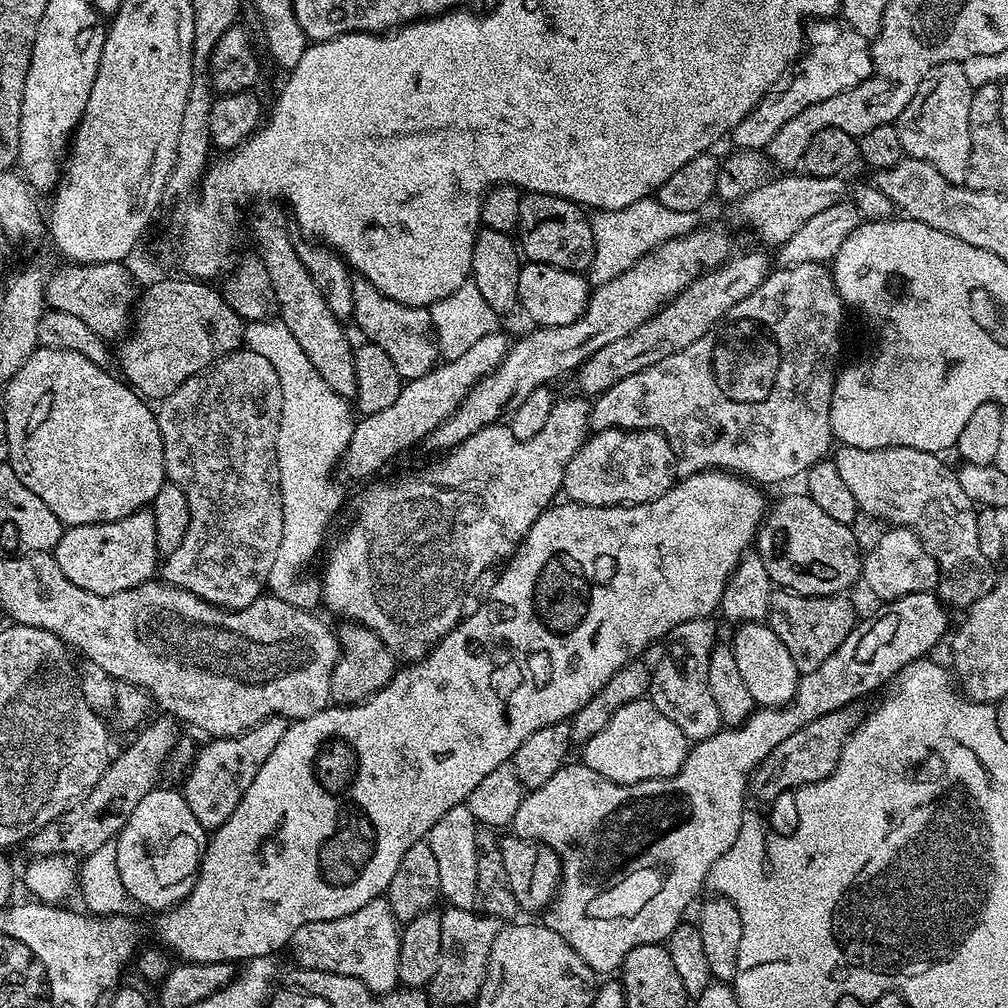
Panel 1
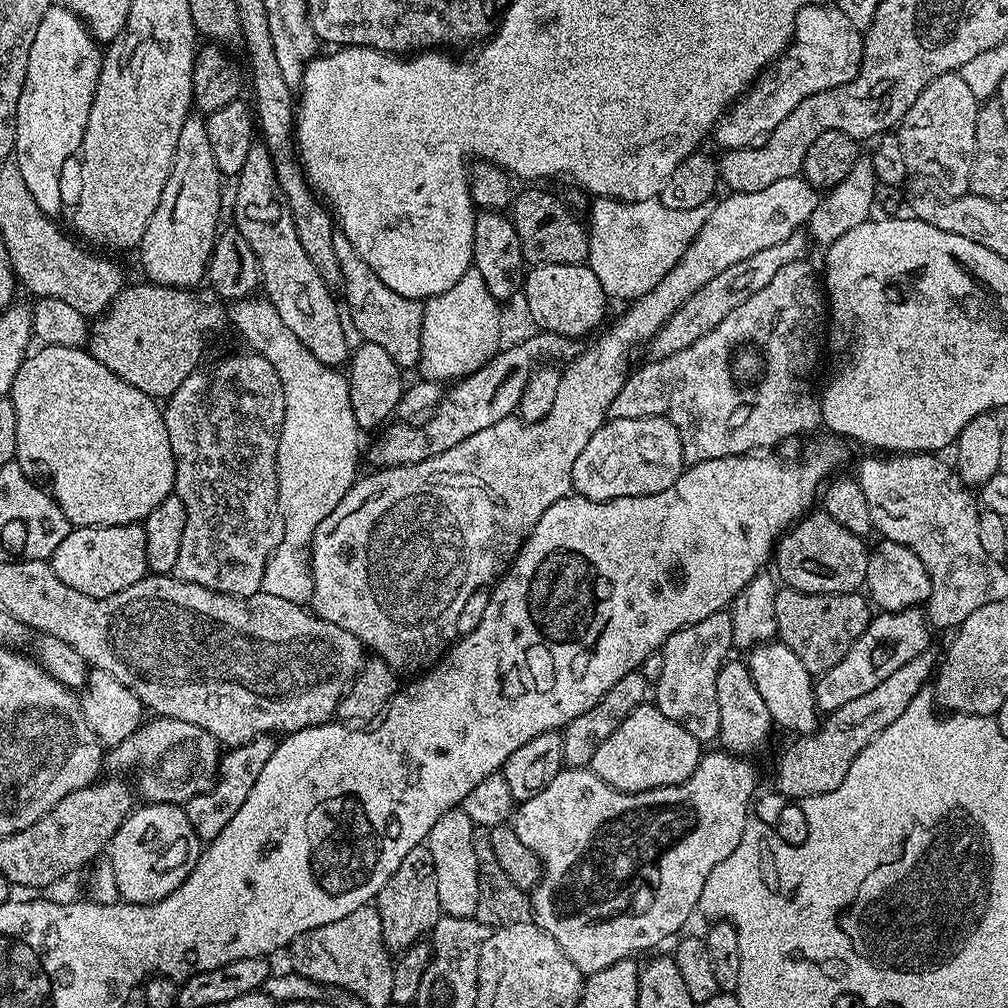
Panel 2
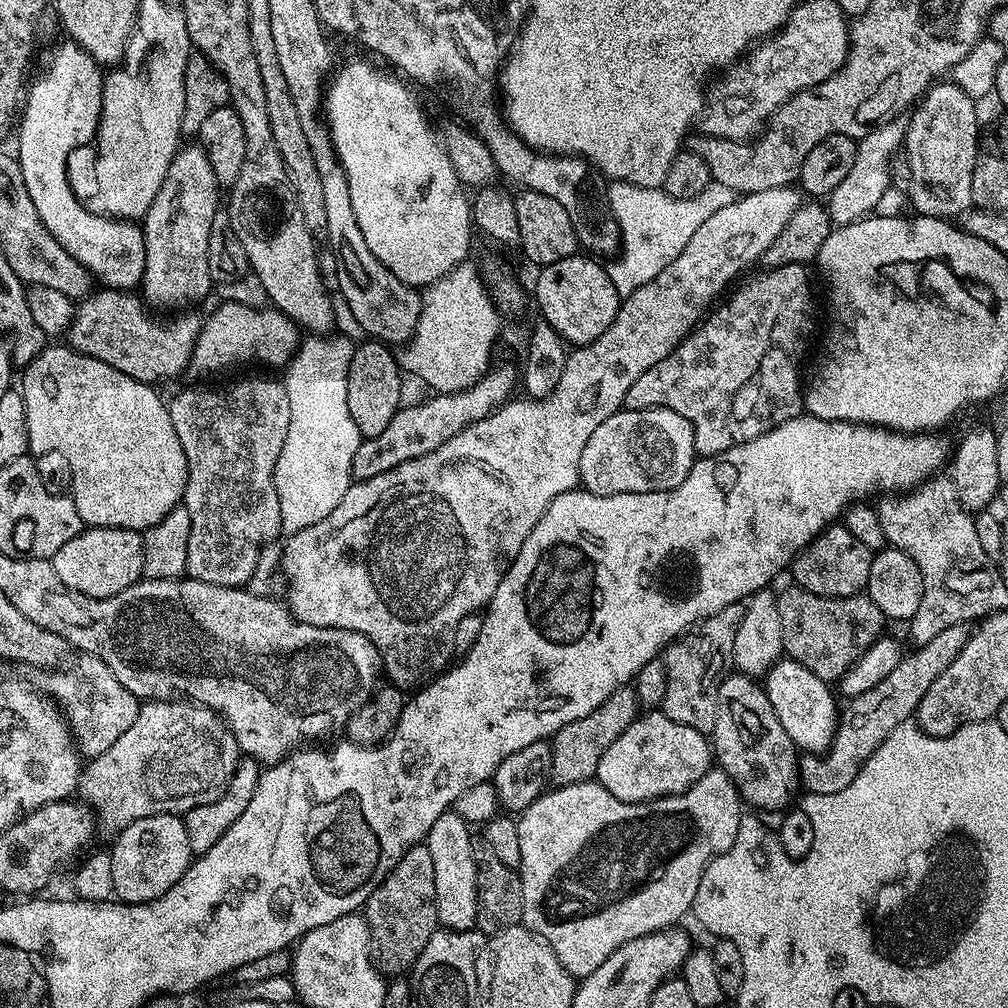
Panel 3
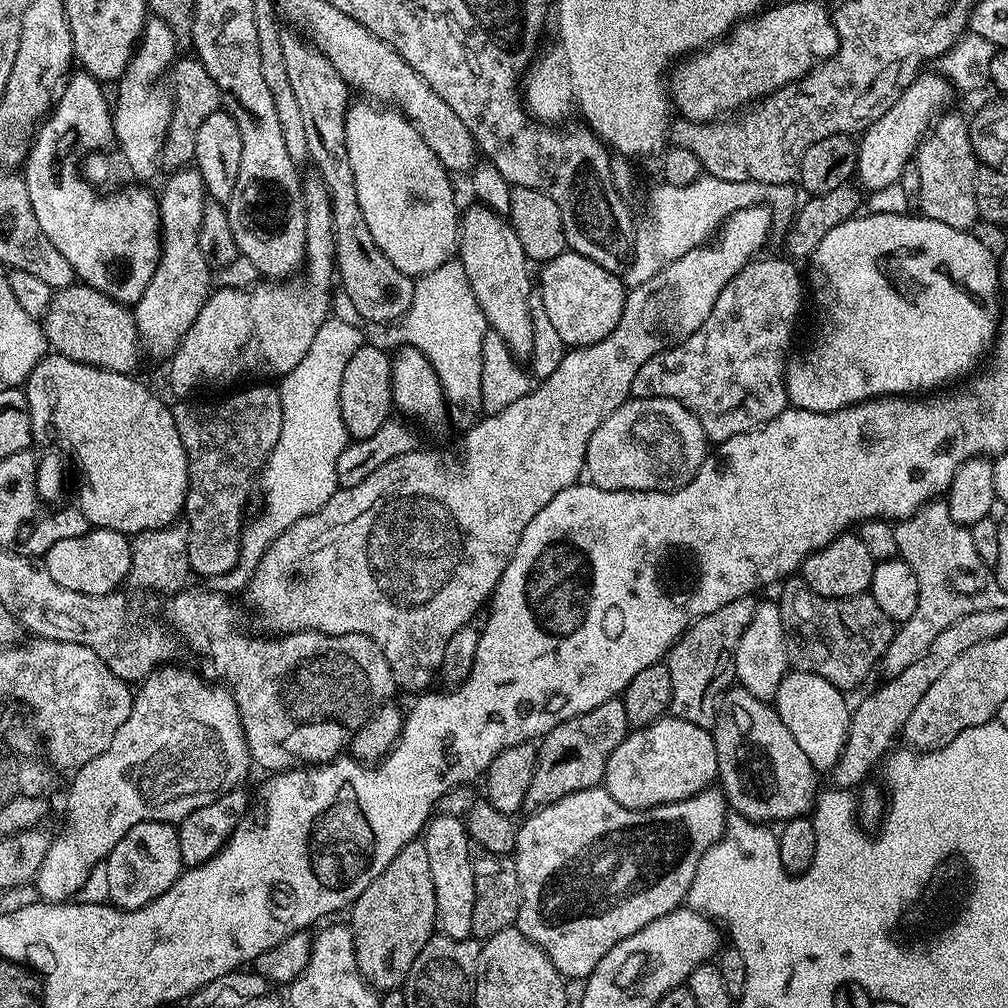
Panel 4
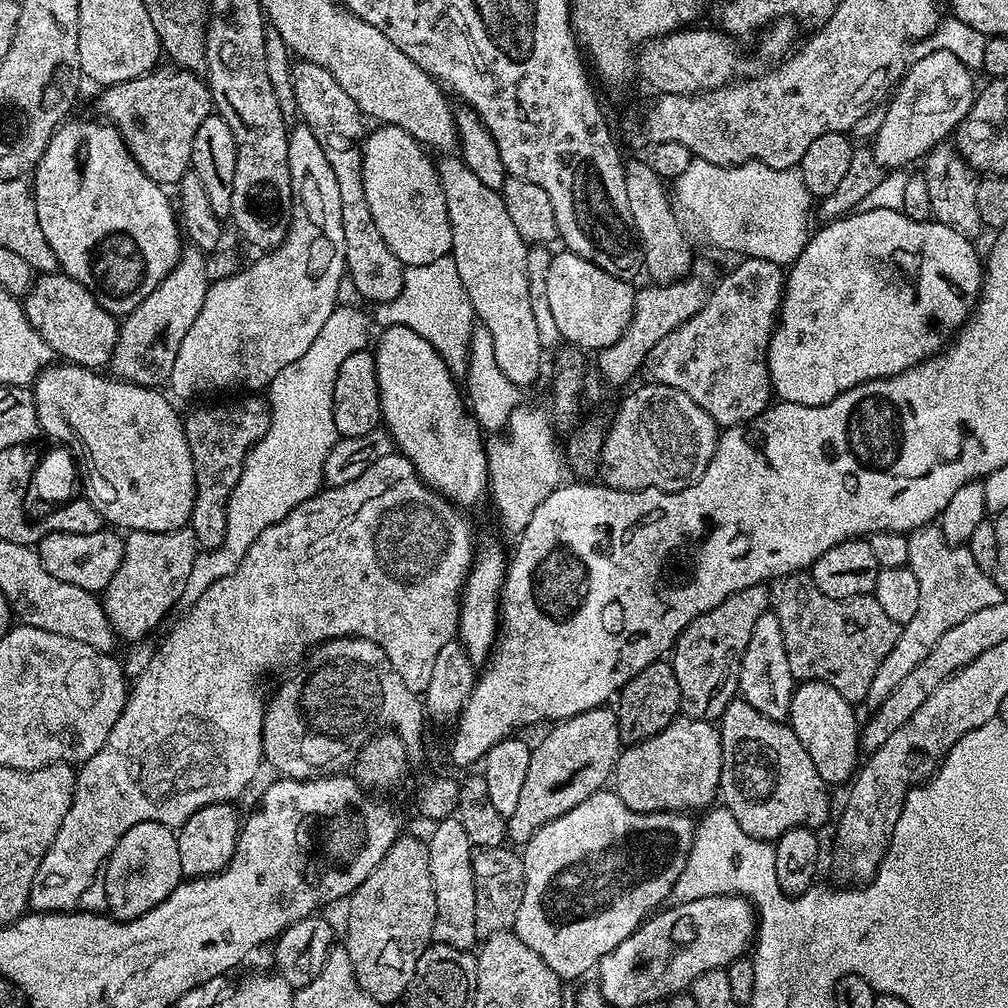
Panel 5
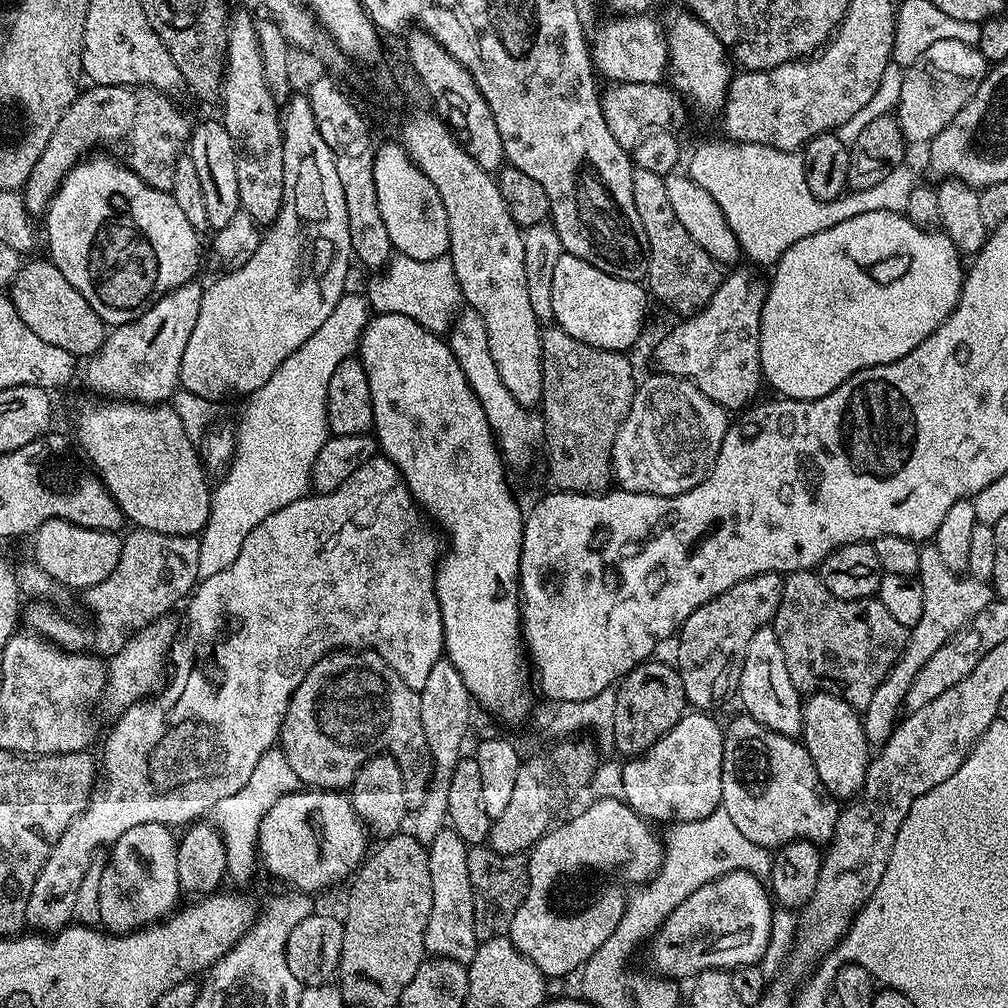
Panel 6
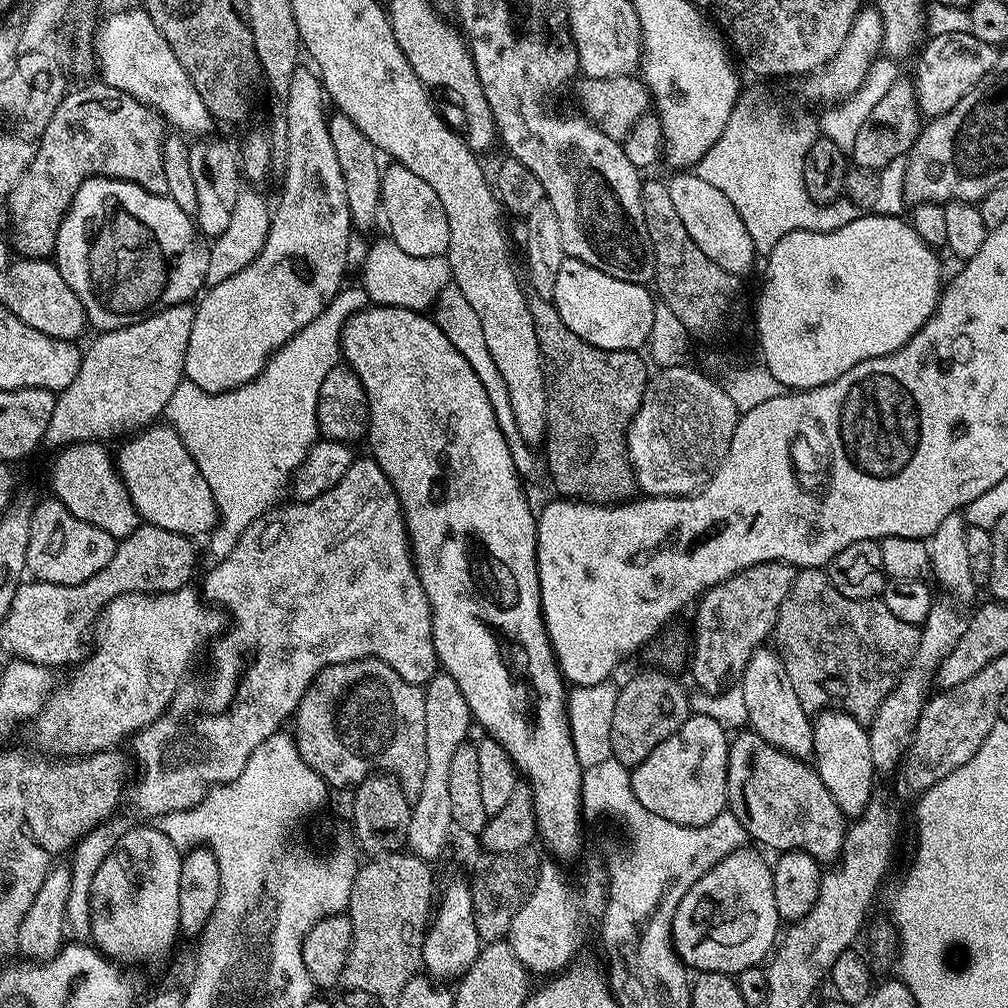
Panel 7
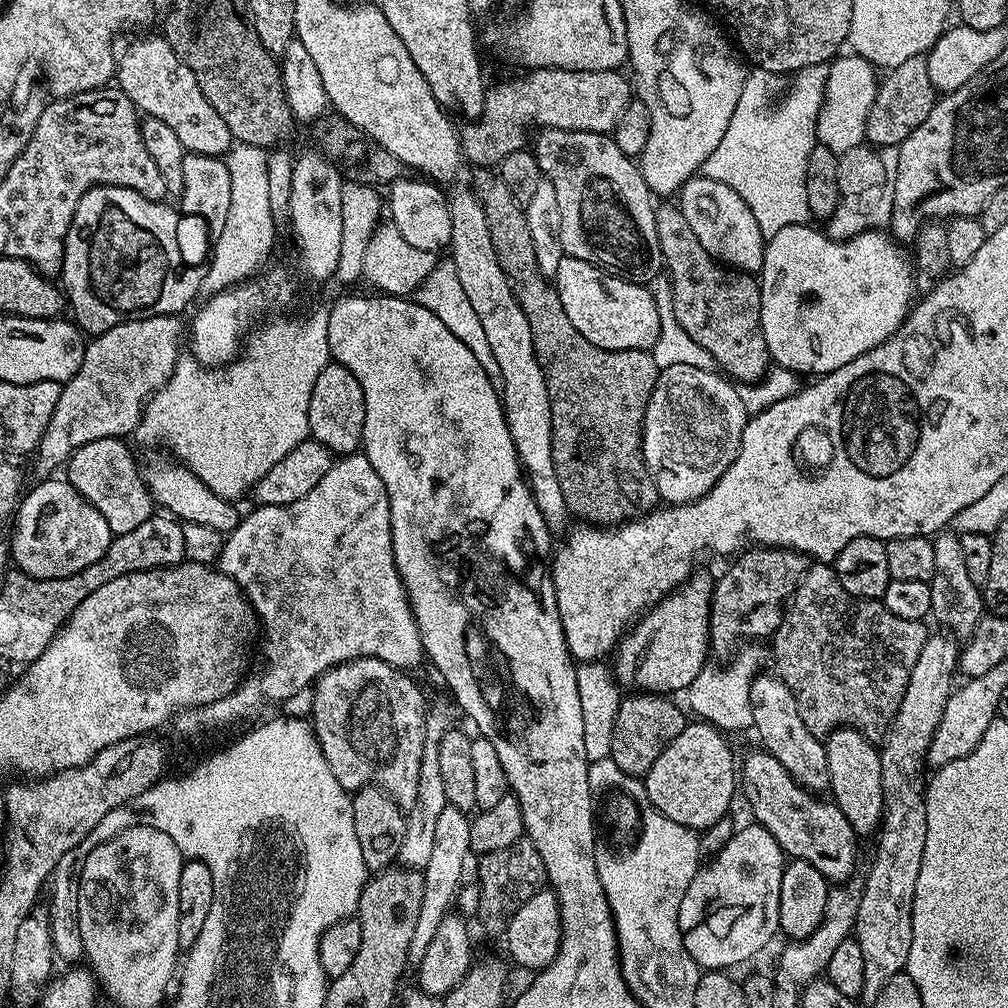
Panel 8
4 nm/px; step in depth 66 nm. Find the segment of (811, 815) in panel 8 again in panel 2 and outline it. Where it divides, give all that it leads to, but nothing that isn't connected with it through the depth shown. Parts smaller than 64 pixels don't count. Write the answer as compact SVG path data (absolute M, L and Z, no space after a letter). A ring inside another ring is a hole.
M729 658L718 670L718 726L719 743L727 751L745 758L751 757L768 740L774 731L772 715L766 710L766 702L762 702L762 694L758 694L758 686L754 686L754 678L750 674L747 663L743 659Z

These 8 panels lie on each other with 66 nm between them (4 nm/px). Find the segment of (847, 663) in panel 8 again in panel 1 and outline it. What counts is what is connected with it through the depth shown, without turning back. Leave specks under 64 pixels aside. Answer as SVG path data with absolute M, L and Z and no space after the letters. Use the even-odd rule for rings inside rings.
M787 590L773 591L768 607L769 628L782 638L782 646L790 650L790 658L794 658L797 672L813 672L830 658L846 642L846 638L857 627L856 608L844 594L834 596L803 596Z

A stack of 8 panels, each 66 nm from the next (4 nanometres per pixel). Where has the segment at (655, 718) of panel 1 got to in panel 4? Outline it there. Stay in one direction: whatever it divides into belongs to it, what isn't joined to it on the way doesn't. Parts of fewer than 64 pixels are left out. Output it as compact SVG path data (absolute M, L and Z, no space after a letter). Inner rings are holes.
M671 714L649 724L647 728L629 731L624 741L610 754L610 762L606 762L606 774L602 786L618 802L627 808L653 808L659 804L673 804L685 800L704 791L717 779L718 754L714 746L711 731L702 726L694 726L694 722L679 720Z

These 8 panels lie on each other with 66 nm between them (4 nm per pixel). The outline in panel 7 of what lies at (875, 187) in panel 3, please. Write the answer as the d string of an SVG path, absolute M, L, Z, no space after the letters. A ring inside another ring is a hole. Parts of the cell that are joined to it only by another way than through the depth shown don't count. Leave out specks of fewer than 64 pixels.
M971 32L946 33L932 36L929 41L919 49L914 83L916 104L925 117L931 118L946 114L983 76L993 71L1000 64L1000 54L997 45L978 42Z

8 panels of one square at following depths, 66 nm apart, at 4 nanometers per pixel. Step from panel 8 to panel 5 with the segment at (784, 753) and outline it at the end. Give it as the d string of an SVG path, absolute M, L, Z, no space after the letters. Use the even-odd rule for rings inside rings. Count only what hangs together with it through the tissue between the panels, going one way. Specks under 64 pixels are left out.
M769 610L758 618L754 634L750 634L750 642L740 663L738 692L747 704L758 710L758 714L784 722L791 712L793 691L794 681L790 674L790 662L786 658L786 642L782 642L782 626L775 611Z

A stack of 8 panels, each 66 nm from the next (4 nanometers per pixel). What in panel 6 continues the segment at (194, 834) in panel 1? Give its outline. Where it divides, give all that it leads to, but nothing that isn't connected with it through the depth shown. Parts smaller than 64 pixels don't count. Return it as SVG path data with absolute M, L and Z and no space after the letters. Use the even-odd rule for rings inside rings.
M143 824L126 830L126 834L111 845L102 874L102 891L98 894L100 924L109 933L147 928L165 919L177 907L176 899L181 899L182 893L178 882L178 840L175 835L172 837L172 832L166 824Z

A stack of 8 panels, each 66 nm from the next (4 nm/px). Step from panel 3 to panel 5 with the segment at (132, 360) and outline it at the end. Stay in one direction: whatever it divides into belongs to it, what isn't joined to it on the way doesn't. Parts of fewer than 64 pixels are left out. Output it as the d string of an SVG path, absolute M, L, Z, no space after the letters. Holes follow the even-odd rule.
M59 270L46 272L33 279L32 288L23 297L22 303L30 326L38 330L38 334L61 361L93 370L103 369L110 364L118 342L120 324L117 317L111 316L97 302L94 294L86 290L86 286Z

